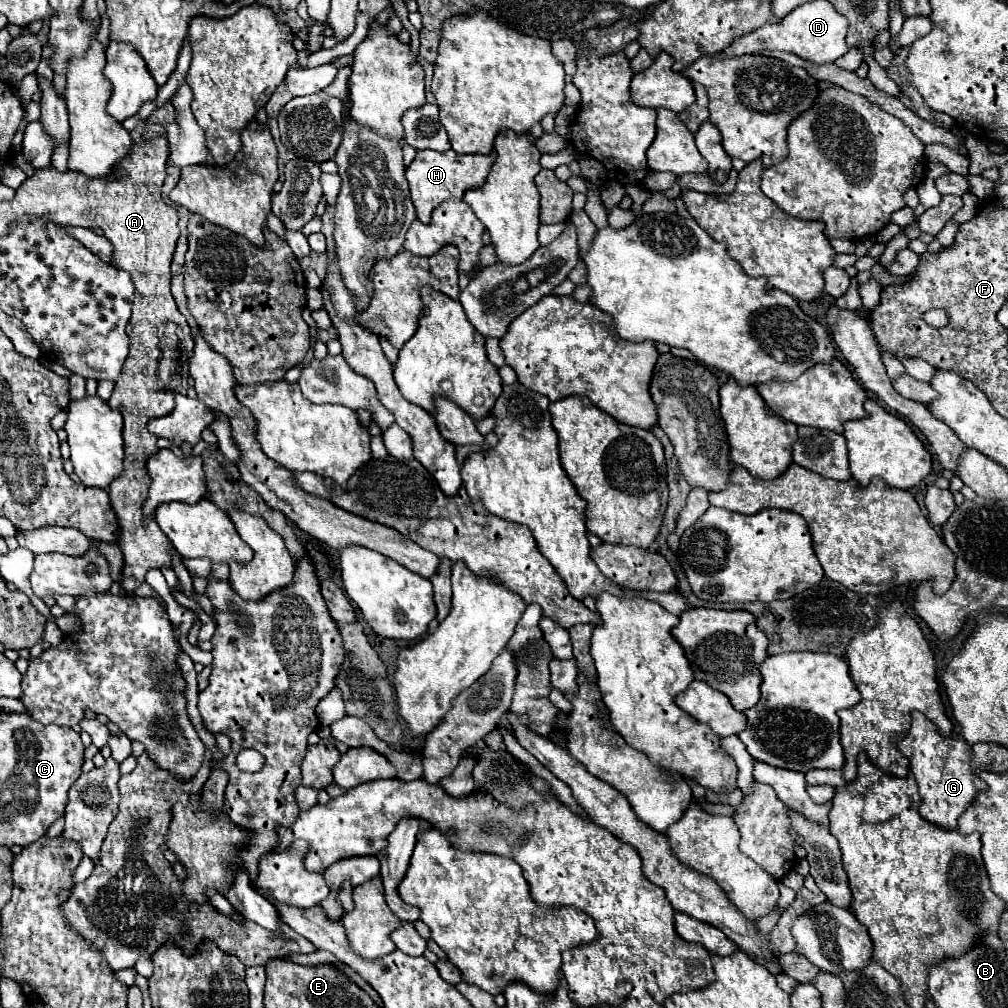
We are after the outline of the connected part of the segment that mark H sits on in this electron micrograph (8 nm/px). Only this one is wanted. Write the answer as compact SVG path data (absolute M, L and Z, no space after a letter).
M420 150L412 164L406 168L406 180L410 184L410 196L416 206L418 220L428 224L432 210L442 204L446 198L462 198L468 188L476 188L484 184L492 164L496 160L496 152L484 154L456 154L454 150L448 152L432 152L432 150Z

